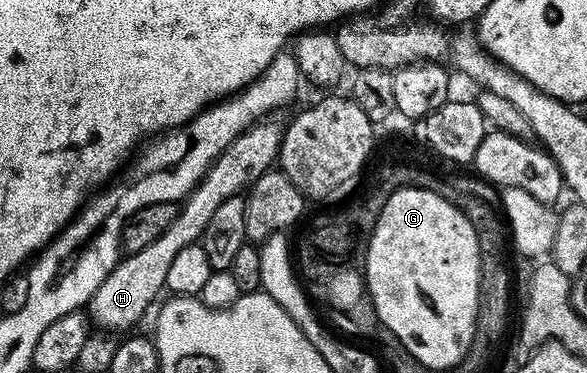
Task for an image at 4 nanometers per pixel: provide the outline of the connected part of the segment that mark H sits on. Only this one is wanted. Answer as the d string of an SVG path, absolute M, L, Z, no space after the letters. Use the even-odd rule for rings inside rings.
M264 118L242 132L211 163L211 169L191 191L190 196L182 201L177 218L173 218L169 230L165 230L157 242L145 246L145 250L137 250L120 259L109 278L97 286L93 298L85 305L90 323L96 329L112 334L123 334L131 330L126 328L133 327L146 314L147 307L155 299L160 299L159 291L162 293L167 286L165 274L169 274L169 266L173 266L177 254L184 252L191 244L202 241L205 226L209 226L209 220L217 208L229 198L240 195L254 180L261 178L261 174L272 171L279 159L279 147L285 129L284 121L275 119L279 118Z

